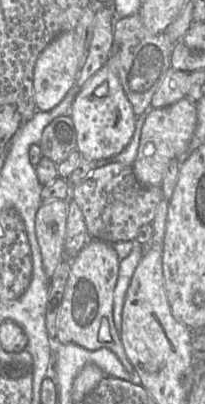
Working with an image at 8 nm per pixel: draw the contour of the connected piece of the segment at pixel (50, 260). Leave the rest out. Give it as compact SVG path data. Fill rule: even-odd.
M67 200L43 202L35 217L35 232L40 247L42 265L51 279L58 264L65 259L64 243L68 216Z

